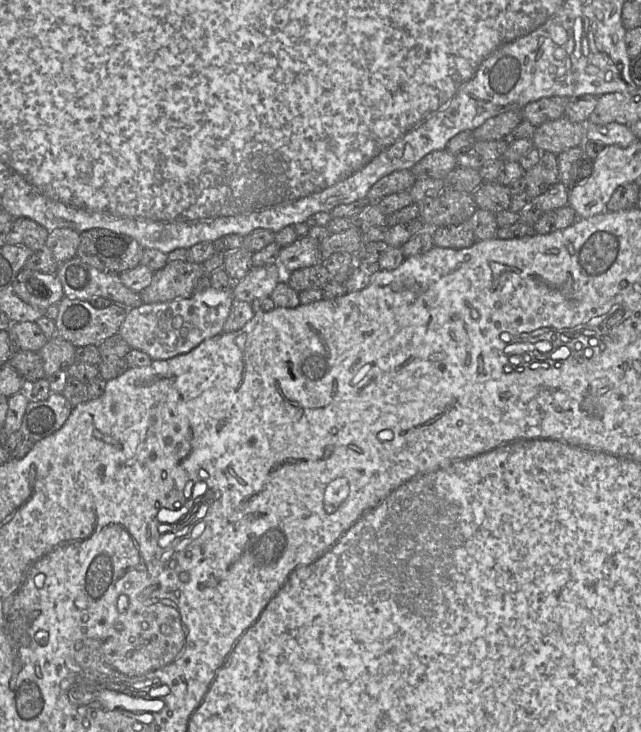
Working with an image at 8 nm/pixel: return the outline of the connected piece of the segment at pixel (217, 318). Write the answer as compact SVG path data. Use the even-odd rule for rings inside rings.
M209 288L189 298L154 304L142 303L128 310L118 335L131 349L144 352L152 361L171 359L186 354L203 341L221 334L234 300L231 289Z

